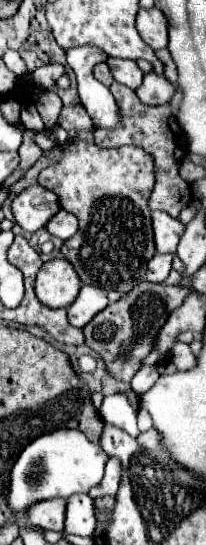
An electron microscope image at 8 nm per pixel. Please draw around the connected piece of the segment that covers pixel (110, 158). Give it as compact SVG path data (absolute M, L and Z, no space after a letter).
M76 139L70 145L64 145L60 161L46 167L38 179L40 185L54 191L60 199L62 209L70 211L78 219L78 231L72 239L66 239L62 245L62 255L72 263L78 277L86 285L98 285L108 291L128 293L138 281L144 281L144 267L148 259L156 253L152 243L152 219L148 199L154 187L152 179L152 159L144 155L138 147L120 147L120 149L98 149L94 143Z

